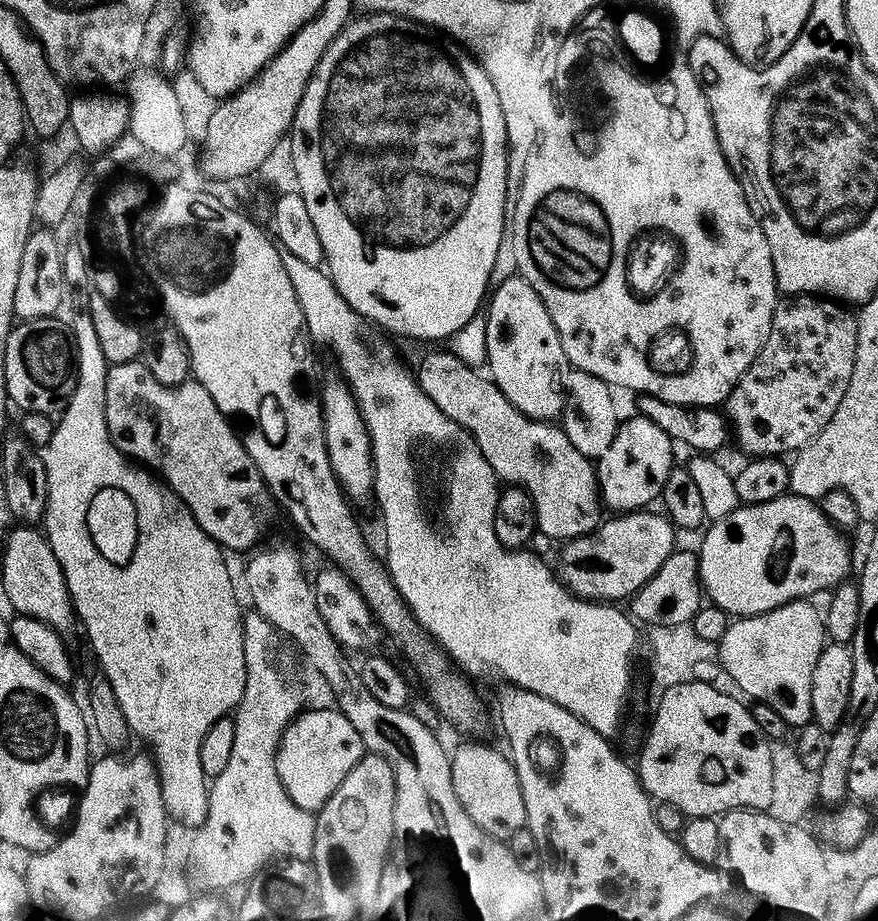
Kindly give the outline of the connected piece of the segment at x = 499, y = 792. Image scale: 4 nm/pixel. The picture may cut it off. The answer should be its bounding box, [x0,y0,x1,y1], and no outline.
[450,744,526,841]

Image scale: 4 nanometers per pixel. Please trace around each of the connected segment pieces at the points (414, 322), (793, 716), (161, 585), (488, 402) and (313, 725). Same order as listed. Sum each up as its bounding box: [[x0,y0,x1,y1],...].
[[290,12,510,341],[718,598,826,730],[42,311,246,830],[414,350,602,542],[276,707,366,814]]

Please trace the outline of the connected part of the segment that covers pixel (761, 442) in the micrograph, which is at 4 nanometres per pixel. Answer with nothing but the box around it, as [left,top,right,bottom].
[722,294,858,458]

